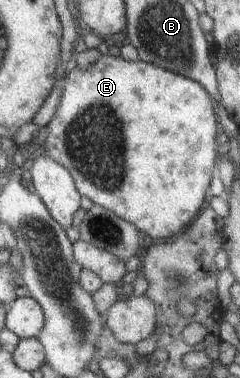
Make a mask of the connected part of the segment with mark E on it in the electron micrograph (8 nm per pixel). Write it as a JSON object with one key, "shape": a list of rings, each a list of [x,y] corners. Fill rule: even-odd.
{"shape":[[[102,55],[91,68],[81,70],[78,65],[69,73],[63,87],[61,101],[57,111],[48,123],[49,134],[46,137],[47,151],[45,155],[61,162],[75,179],[76,188],[89,197],[94,204],[99,204],[115,212],[125,221],[131,222],[141,234],[147,234],[155,239],[167,239],[167,235],[179,233],[187,221],[195,217],[205,201],[205,193],[211,181],[211,171],[215,167],[215,135],[217,133],[217,117],[211,96],[196,82],[189,78],[163,69],[139,59],[134,62],[127,61],[122,56]]]}

